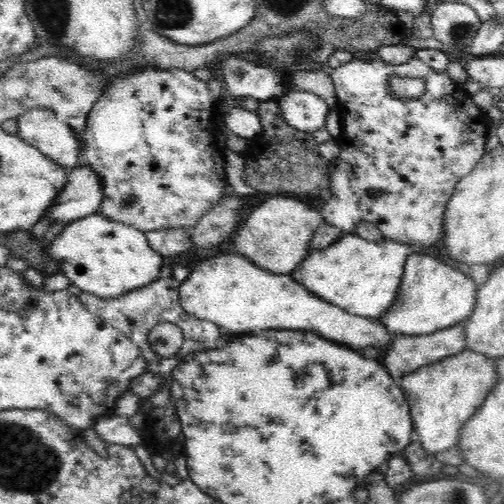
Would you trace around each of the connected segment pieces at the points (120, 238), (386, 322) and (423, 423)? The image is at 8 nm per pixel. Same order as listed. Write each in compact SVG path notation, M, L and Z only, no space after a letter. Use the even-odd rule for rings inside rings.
M101 212L68 223L49 244L49 256L59 262L71 285L102 299L114 299L154 282L163 256L148 242L145 232L110 220Z
M426 251L408 255L400 288L386 316L380 322L396 335L430 335L454 324L467 321L477 302L478 288L474 279Z
M468 348L456 356L448 356L442 361L418 368L404 376L401 387L411 410L413 430L426 452L439 454L458 445L462 425L480 408L492 387L498 382L497 377L495 358L472 352Z

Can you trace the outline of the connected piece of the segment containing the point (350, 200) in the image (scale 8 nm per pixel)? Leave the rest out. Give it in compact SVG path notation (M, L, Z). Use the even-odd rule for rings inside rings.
M417 54L406 62L406 64L388 64L380 58L373 57L373 55L371 61L352 58L349 62L342 63L341 66L328 70L328 73L335 86L338 97L338 112L342 119L342 134L340 134L337 139L342 154L340 154L340 158L329 161L330 164L328 164L328 170L330 170L330 172L328 172L328 186L330 187L332 198L330 198L330 200L324 204L324 208L320 210L325 222L339 228L344 235L354 234L356 232L356 224L360 224L360 222L371 222L382 231L386 239L394 240L400 244L406 242L419 249L428 248L436 244L438 240L443 240L445 235L444 211L446 210L448 200L450 200L454 192L456 183L459 183L463 176L468 175L469 172L472 172L473 168L476 168L476 164L480 162L480 159L486 152L484 145L486 135L488 134L488 116L482 113L480 108L474 104L472 95L466 92L462 84L457 85L454 83L454 81L448 77L446 71L436 72L432 70L425 62L420 60ZM392 76L398 76L398 78L422 78L426 86L424 94L411 100L402 100L402 98L398 96L393 96L388 89L388 80L390 80ZM370 190L378 190L379 195L370 195Z

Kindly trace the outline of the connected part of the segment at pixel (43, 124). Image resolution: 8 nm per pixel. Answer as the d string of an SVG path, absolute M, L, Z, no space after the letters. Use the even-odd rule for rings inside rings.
M32 109L18 118L18 136L44 156L72 171L84 163L80 139L72 126L60 121L52 109Z

